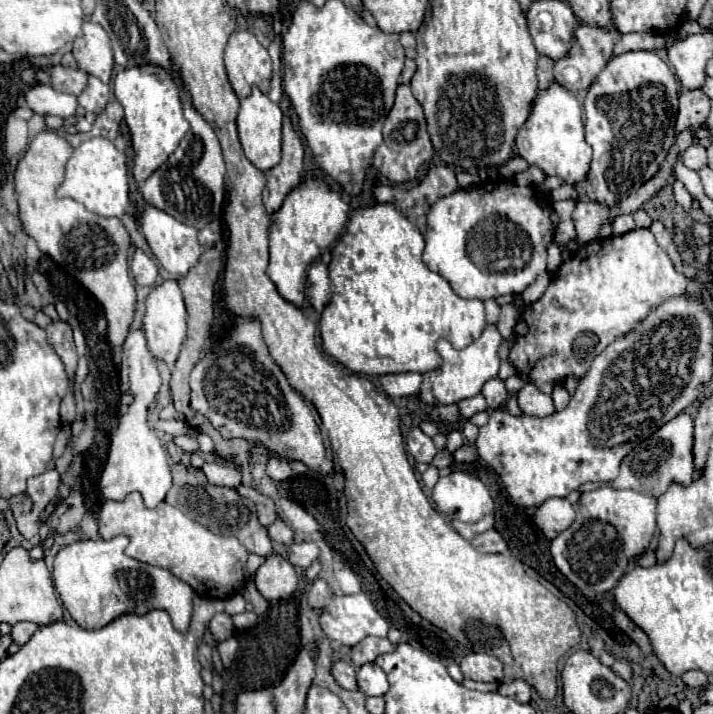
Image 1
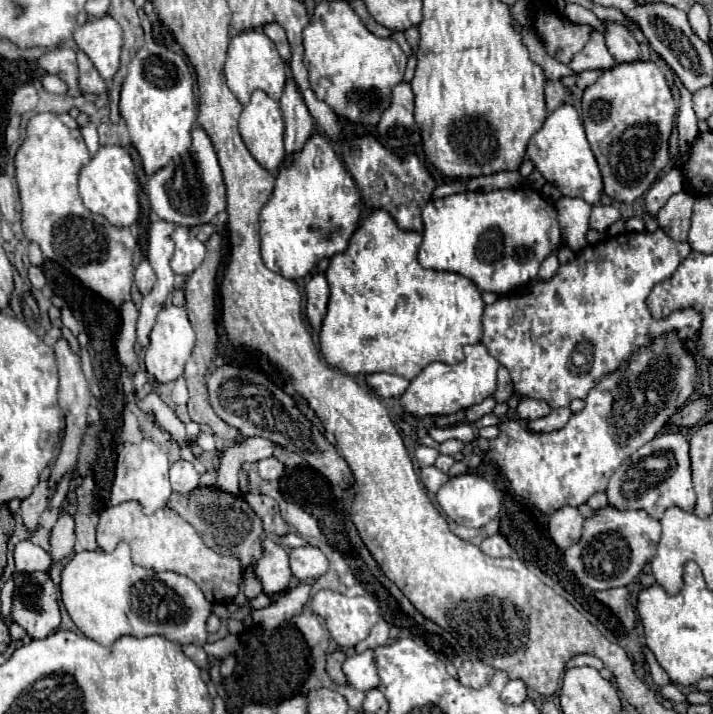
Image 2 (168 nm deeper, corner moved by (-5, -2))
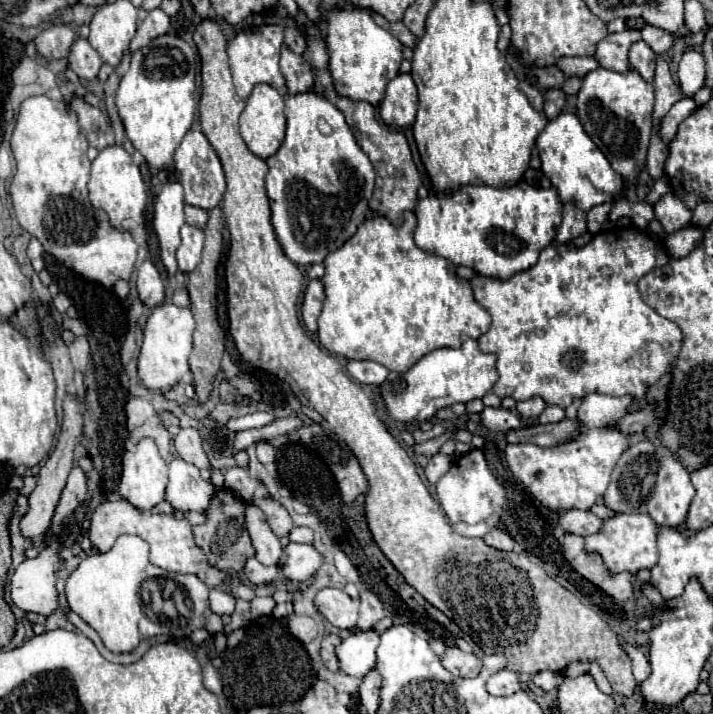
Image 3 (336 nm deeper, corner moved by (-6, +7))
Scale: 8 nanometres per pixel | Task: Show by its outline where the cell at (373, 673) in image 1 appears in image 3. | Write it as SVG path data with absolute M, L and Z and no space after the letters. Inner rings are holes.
M364 631L352 633L336 649L336 657L340 661L340 671L352 677L364 677L376 665L376 647L378 647L378 633Z

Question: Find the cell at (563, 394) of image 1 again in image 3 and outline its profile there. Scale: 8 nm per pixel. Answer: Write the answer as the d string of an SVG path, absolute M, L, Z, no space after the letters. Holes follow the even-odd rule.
M554 405L554 407L546 407L538 421L540 421L540 423L558 423L558 421L562 421L562 419L564 419L564 411Z

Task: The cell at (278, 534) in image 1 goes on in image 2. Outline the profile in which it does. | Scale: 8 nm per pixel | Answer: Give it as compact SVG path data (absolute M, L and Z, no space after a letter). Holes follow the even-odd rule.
M289 532L289 534L285 534L285 536L281 536L281 546L283 548L289 548L289 550L293 550L293 548L299 548L299 546L305 546L307 542L299 536L299 534L293 534L293 532Z

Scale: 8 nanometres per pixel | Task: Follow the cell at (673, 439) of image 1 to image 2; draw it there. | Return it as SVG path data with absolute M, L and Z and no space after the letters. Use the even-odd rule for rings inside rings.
M667 430L657 434L651 442L641 446L631 454L611 476L607 486L609 504L625 508L647 510L651 518L661 520L669 506L679 506L683 510L695 508L695 490L691 482L691 460L689 460L689 434L683 430Z

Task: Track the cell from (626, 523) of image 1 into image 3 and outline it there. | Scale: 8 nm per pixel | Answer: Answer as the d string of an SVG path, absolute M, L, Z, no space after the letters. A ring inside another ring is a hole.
M616 513L612 519L604 521L604 527L600 533L586 537L586 549L598 551L604 557L606 567L612 573L628 571L638 573L640 569L652 569L658 561L658 549L656 549L656 523L648 515L626 515Z

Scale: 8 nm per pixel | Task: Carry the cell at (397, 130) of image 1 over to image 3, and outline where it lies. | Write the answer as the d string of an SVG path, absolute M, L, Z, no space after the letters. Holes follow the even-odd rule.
M410 73L398 75L388 83L386 97L380 103L380 117L388 127L402 129L410 127L416 119L416 85Z

